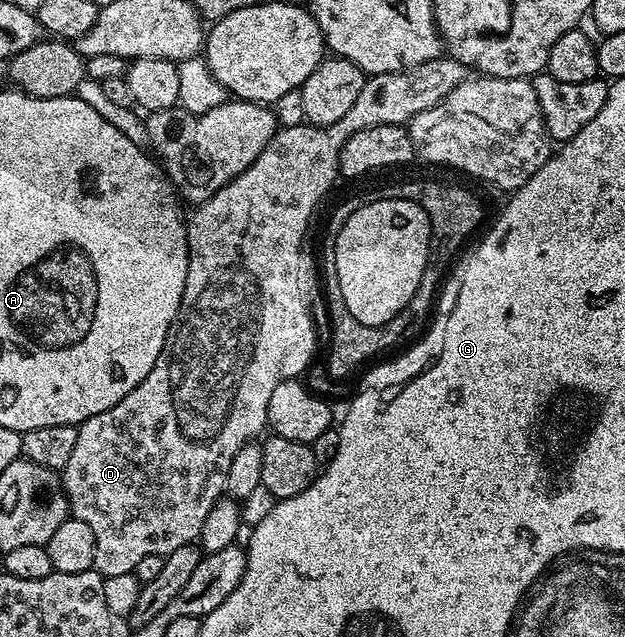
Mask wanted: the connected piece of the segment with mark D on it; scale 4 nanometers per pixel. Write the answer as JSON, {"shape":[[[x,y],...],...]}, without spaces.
{"shape":[[[440,56],[429,60],[425,64],[415,66],[411,70],[398,70],[388,74],[373,74],[368,77],[367,83],[361,88],[361,96],[357,96],[353,108],[341,116],[341,120],[336,120],[334,124],[328,126],[312,126],[304,124],[301,126],[285,126],[276,129],[273,140],[225,188],[221,188],[209,200],[198,203],[195,210],[190,211],[186,219],[187,224],[187,283],[183,289],[183,299],[179,305],[179,314],[175,317],[175,322],[167,333],[165,344],[161,348],[161,356],[157,356],[157,364],[113,408],[105,412],[97,412],[97,416],[89,416],[89,420],[79,423],[77,432],[77,445],[73,447],[73,453],[69,456],[69,464],[61,472],[61,483],[63,491],[67,494],[67,504],[70,513],[79,518],[92,528],[96,537],[96,556],[94,569],[103,575],[104,579],[123,578],[130,575],[141,564],[144,556],[157,556],[172,554],[177,548],[190,546],[196,541],[201,532],[201,524],[205,524],[205,518],[209,516],[209,511],[213,504],[217,504],[219,498],[224,497],[227,489],[227,477],[229,476],[229,464],[233,464],[233,456],[246,442],[254,442],[260,436],[262,430],[268,429],[267,417],[269,416],[269,399],[273,396],[273,391],[277,389],[277,384],[289,382],[300,377],[299,373],[306,371],[312,365],[311,357],[315,354],[315,318],[311,315],[311,274],[307,271],[307,254],[303,251],[303,241],[307,238],[307,225],[311,222],[311,217],[315,214],[315,209],[319,206],[319,201],[326,196],[334,184],[335,178],[340,177],[339,157],[345,148],[345,144],[351,136],[361,132],[365,128],[374,126],[402,126],[410,123],[413,116],[433,108],[453,88],[457,88],[469,77],[468,67],[461,65],[456,58],[450,56]]]}

